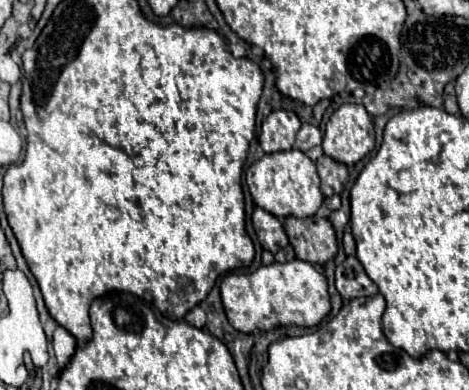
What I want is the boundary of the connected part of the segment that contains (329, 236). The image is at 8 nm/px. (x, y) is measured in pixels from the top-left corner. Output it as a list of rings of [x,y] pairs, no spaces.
[[[309,216],[309,218],[285,218],[285,234],[289,244],[295,250],[295,258],[301,258],[309,264],[325,264],[337,254],[337,236],[327,218]]]

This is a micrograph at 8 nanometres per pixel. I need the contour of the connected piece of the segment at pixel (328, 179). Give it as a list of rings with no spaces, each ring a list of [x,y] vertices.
[[[321,156],[317,160],[317,172],[321,178],[321,192],[325,198],[340,194],[348,182],[348,169],[343,164],[333,162],[329,156]]]

